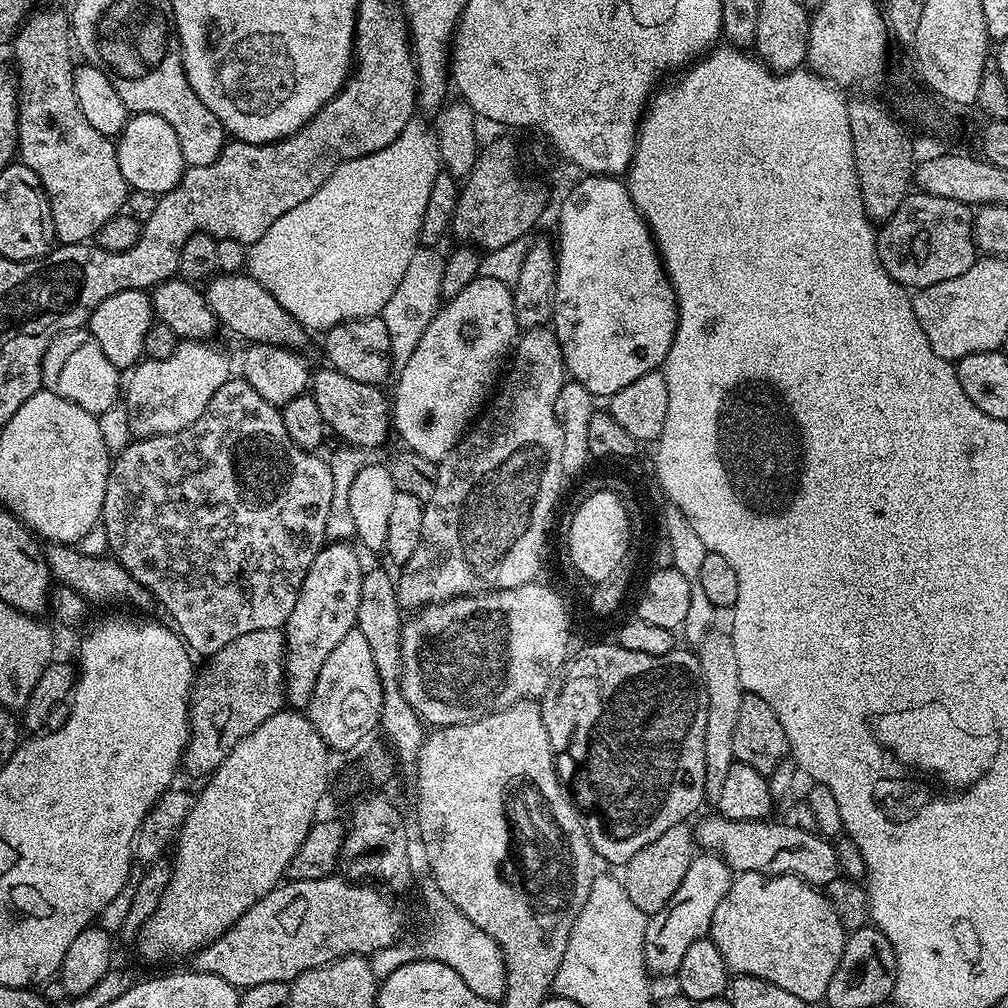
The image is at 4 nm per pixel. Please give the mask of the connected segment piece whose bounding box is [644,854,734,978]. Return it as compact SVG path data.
M697 854L692 857L690 870L686 870L686 878L682 878L682 886L674 890L674 898L670 898L670 902L662 910L648 916L644 939L644 961L649 973L661 972L668 978L675 977L678 966L682 966L686 949L693 942L705 939L711 933L714 910L718 910L718 902L726 898L726 890L730 890L733 879L732 869L721 856Z

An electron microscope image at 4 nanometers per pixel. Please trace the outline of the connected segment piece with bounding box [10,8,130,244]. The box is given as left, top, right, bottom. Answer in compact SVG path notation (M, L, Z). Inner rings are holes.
M56 8L33 11L20 26L11 41L10 48L16 51L18 69L18 107L20 110L20 135L18 137L19 163L30 166L42 182L48 195L56 238L60 244L83 244L91 241L110 218L121 215L130 191L122 170L118 167L115 143L109 137L98 134L82 114L78 98L74 94L72 74L74 44L70 39L70 20Z

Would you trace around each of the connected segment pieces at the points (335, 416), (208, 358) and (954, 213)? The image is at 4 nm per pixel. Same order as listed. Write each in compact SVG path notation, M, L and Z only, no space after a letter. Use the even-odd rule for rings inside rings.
M323 366L311 373L310 394L314 402L318 402L318 410L322 410L322 418L329 429L332 428L341 436L345 445L373 450L384 439L392 428L390 400L384 396L384 388L366 382L354 382L354 378L346 378L337 368Z
M185 340L177 343L174 354L170 358L161 360L141 359L135 368L131 369L126 380L126 391L122 396L122 403L130 414L130 430L133 437L161 436L162 434L174 434L178 430L186 430L206 410L210 398L214 398L214 390L222 386L229 378L228 356L220 348L215 348L215 343L202 340Z
M909 194L902 202L902 206L894 210L891 218L883 221L882 227L876 234L876 245L878 258L882 266L886 266L886 274L890 274L890 278L897 280L903 288L919 290L926 286L934 286L938 282L950 282L950 278L966 274L966 270L970 270L970 266L974 266L974 262L978 259L973 209L950 198Z

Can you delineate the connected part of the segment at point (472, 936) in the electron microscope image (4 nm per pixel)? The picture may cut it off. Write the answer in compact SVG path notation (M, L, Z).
M428 882L424 888L424 908L428 911L428 925L413 940L401 939L368 956L368 965L370 970L374 970L377 982L394 974L394 970L403 964L415 960L433 960L450 966L450 970L454 970L454 974L458 974L458 978L462 978L462 982L466 982L474 994L487 1000L503 1001L506 986L504 955L494 938L478 930L478 926L474 926L474 922L470 922L470 918L466 918L466 914L462 914L462 910L458 910L458 906L454 906L454 902L450 902L450 898L446 898L446 894L442 894L435 883Z

